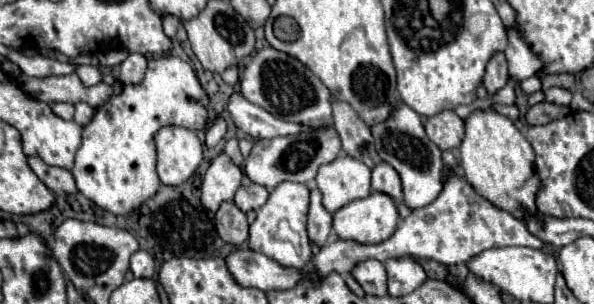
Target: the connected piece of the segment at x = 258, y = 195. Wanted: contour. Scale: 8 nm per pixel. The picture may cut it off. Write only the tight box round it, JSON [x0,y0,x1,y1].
[234,184,268,210]

